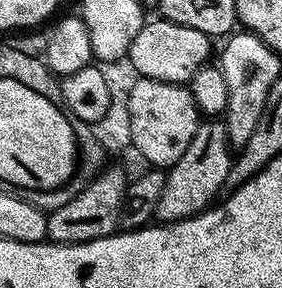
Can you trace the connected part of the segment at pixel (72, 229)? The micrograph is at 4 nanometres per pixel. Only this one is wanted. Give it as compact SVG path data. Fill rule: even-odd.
M115 166L109 172L88 181L87 186L77 196L56 211L47 214L47 238L57 244L81 244L89 240L101 240L120 229L123 216L123 201L127 195L129 174Z

